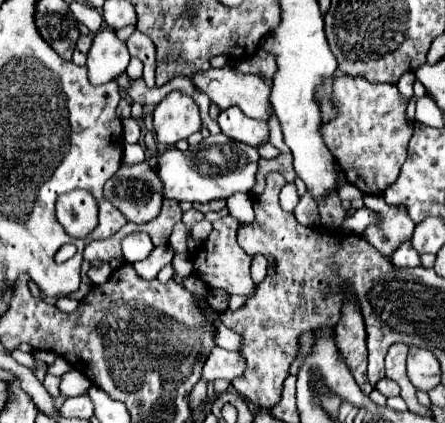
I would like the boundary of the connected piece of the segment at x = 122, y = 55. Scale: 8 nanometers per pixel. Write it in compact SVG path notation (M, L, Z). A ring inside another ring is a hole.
M103 29L93 37L93 45L87 53L87 77L91 85L103 85L125 73L129 65L129 51L123 41L117 39L113 29Z

